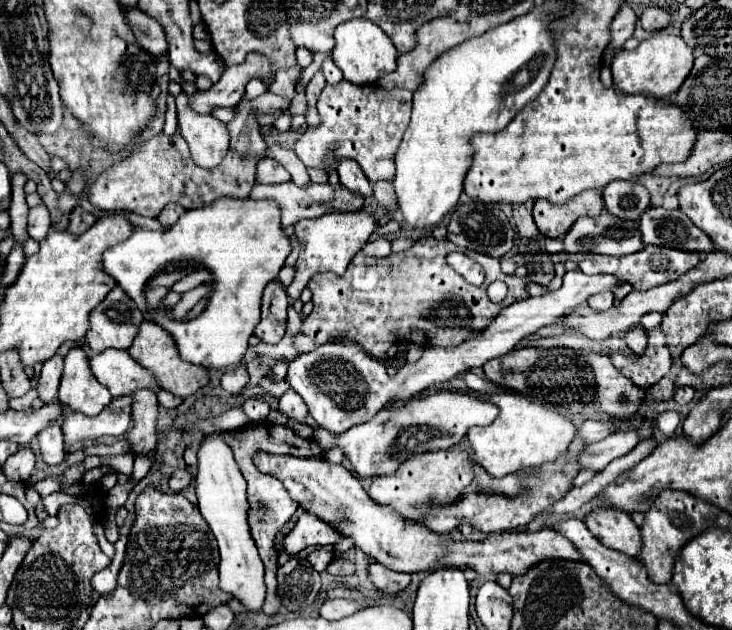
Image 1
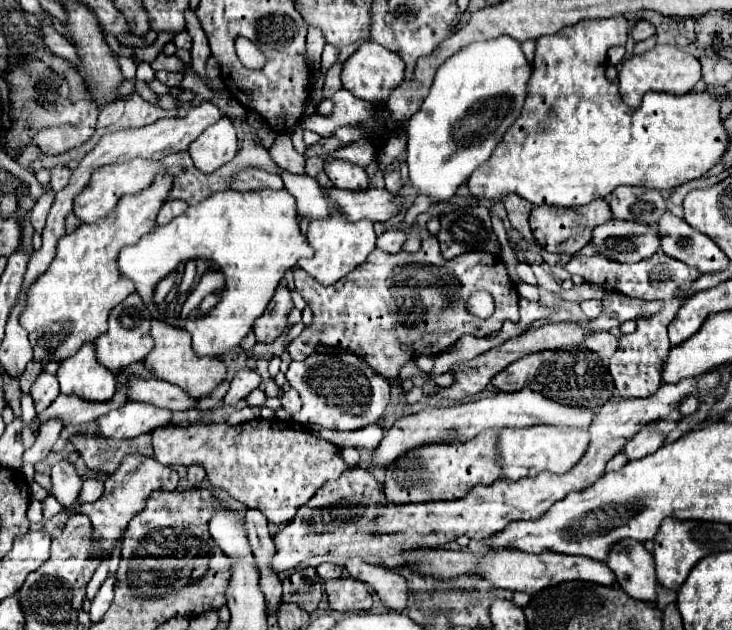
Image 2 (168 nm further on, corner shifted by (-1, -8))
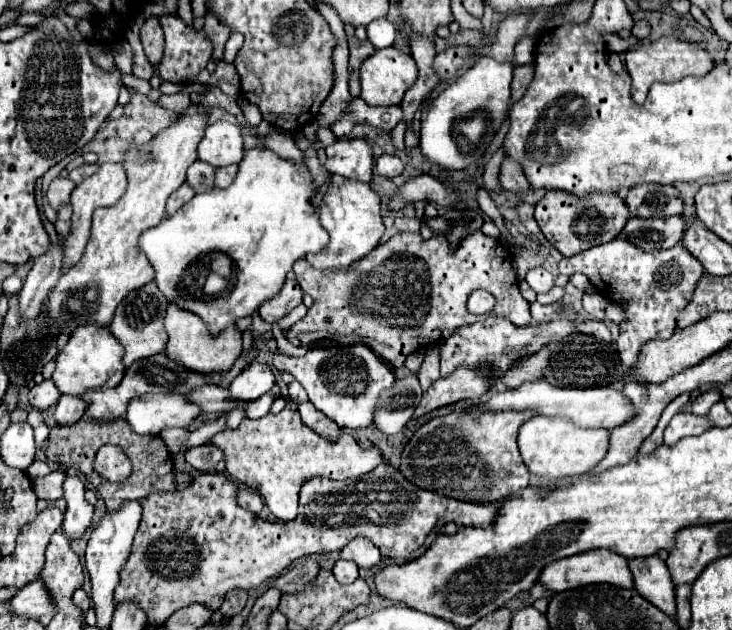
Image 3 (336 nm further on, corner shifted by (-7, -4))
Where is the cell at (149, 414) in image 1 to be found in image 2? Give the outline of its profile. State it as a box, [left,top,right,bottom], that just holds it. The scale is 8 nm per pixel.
[67,457,180,557]

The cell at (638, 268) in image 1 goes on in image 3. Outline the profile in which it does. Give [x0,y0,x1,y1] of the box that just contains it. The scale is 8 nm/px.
[560,239,704,371]

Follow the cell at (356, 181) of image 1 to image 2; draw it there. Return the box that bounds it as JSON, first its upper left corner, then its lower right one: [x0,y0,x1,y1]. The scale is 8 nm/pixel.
[324,159,368,191]

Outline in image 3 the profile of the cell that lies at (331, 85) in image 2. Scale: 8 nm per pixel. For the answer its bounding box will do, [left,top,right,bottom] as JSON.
[346,29,374,93]

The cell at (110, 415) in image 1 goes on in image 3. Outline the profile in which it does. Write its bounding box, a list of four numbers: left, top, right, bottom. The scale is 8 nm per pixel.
[126,393,200,435]

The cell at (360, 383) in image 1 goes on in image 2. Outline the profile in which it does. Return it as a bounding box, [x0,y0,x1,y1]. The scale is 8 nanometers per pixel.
[286,351,386,431]

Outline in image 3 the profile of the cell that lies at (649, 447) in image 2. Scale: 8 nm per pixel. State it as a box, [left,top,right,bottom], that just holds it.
[664,413,712,445]

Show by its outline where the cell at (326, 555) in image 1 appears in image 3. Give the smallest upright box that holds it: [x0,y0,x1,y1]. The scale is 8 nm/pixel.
[332,559,358,583]

